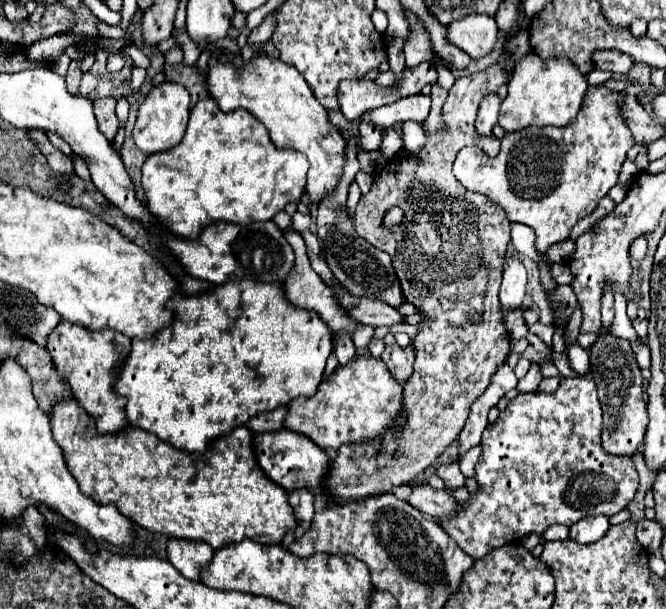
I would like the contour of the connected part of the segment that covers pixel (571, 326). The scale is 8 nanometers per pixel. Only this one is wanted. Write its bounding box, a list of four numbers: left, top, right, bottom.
[565,304,582,345]

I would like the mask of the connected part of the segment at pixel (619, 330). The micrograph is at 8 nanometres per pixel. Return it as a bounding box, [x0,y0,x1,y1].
[611,290,646,343]

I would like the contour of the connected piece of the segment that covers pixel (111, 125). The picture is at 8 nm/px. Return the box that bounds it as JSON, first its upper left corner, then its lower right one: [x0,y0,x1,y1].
[93,98,117,142]

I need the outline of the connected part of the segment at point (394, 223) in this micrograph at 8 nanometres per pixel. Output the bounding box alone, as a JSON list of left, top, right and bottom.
[383,206,407,230]

